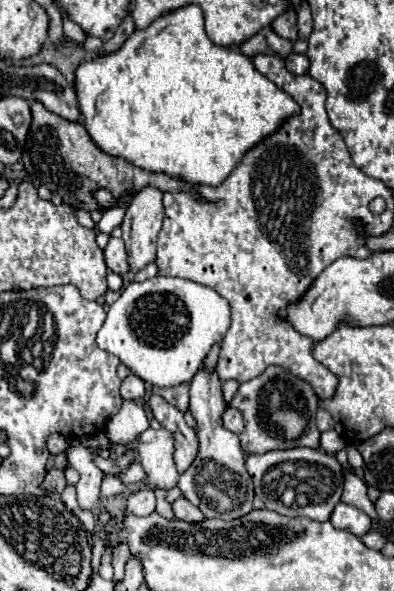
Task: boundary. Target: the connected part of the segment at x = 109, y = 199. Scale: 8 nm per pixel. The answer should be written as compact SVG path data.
M96 189L92 195L94 195L96 203L98 203L98 209L92 213L92 217L96 221L100 221L100 217L104 215L104 211L108 211L108 209L112 209L116 205L116 199L112 197L112 193L108 189Z

